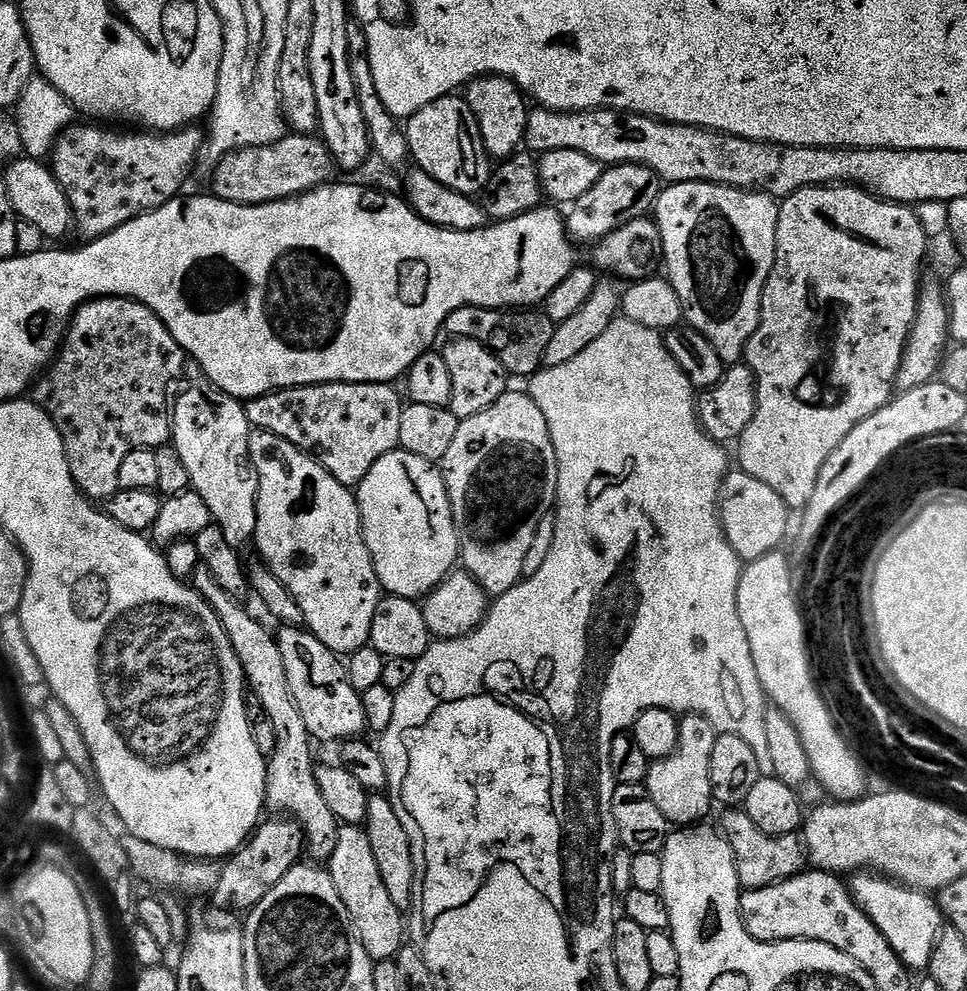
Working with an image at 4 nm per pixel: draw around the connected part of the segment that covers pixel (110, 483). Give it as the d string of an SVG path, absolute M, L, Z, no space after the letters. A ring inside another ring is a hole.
M110 296L98 300L90 300L76 309L76 314L72 318L71 325L66 333L66 339L63 341L58 355L53 359L47 371L35 381L34 392L36 388L36 396L34 395L34 403L52 419L58 434L62 434L66 458L70 462L70 474L74 478L76 485L80 487L80 491L89 500L93 502L111 500L112 495L118 490L116 471L122 466L126 454L130 454L136 448L155 449L159 445L167 444L171 441L172 417L170 415L170 396L168 400L168 383L171 382L172 376L178 375L183 370L184 360L186 361L186 353L174 338L174 334L170 334L170 330L166 330L166 326L158 318L158 314L154 314L154 310L150 310L144 304L139 304L137 300L123 300L121 296Z

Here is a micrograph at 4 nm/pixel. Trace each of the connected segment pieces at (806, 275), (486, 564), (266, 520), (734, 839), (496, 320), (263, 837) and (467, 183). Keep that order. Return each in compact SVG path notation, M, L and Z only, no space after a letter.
M825 186L822 188L803 188L794 194L783 197L780 204L780 213L778 214L778 234L776 235L776 261L774 262L774 270L770 274L770 278L764 287L762 294L762 302L760 303L760 325L758 330L754 330L754 334L750 338L748 348L744 351L744 360L746 361L752 373L756 375L756 409L754 410L754 418L750 422L750 426L746 426L746 430L741 434L738 441L740 447L740 464L738 464L739 471L750 474L754 478L758 478L758 482L766 482L766 486L770 486L770 490L774 490L774 494L778 494L778 498L782 498L782 502L786 502L789 509L803 510L808 507L810 498L813 497L814 486L817 485L818 476L822 471L826 460L834 454L834 450L842 444L842 440L860 422L866 418L870 418L878 410L888 405L889 401L893 399L896 389L896 379L898 378L899 367L902 366L903 354L907 349L907 340L911 336L912 327L915 324L916 311L919 306L919 296L922 285L922 277L920 278L920 267L926 264L926 257L929 255L929 239L926 230L922 230L922 222L918 222L916 217L915 207L907 204L896 204L892 200L882 200L879 196L872 195L871 192L859 186Z
M509 390L502 394L502 398L498 398L498 402L494 402L494 406L490 406L486 410L482 410L482 414L474 414L474 418L466 418L460 421L458 426L458 434L454 438L454 443L450 445L450 450L446 454L446 458L442 458L438 462L440 473L444 476L444 485L448 491L450 498L450 506L452 507L452 521L456 527L456 533L460 539L460 559L463 571L468 572L474 580L478 581L488 593L489 597L495 598L506 594L511 588L515 588L524 576L524 563L526 562L526 554L530 554L530 546L534 546L534 538L542 531L544 519L549 519L550 513L556 506L556 491L558 490L558 458L554 450L554 442L550 438L550 426L546 426L546 417L542 414L542 410L538 410L538 406L528 395L527 391Z
M256 430L249 435L248 454L254 475L262 485L256 495L258 518L254 541L254 548L260 551L259 559L268 565L278 582L290 590L302 610L308 631L334 653L357 652L370 641L370 626L374 622L374 610L378 610L382 599L382 589L362 534L355 491L342 486L342 482L335 480L301 448L269 432Z
M728 810L723 813L723 835L727 836L730 846L734 850L738 879L741 889L762 888L774 886L783 880L789 880L792 876L799 875L806 868L806 845L799 835L771 836L762 834L758 826L743 810Z
M462 306L446 318L443 326L449 337L461 340L470 338L474 342L482 342L498 362L508 371L509 377L524 376L531 378L534 373L544 367L546 349L550 347L550 338L554 338L557 325L552 323L548 313L543 310L505 310L503 308L479 308L478 306Z
M292 818L265 819L249 836L242 848L232 853L230 859L222 867L222 878L218 886L210 894L210 900L216 908L224 912L241 912L247 914L286 878L286 874L295 864L301 863L306 852L304 830Z
M463 95L443 96L430 102L430 106L418 110L418 114L407 117L406 135L414 164L416 160L415 167L442 182L442 186L470 197L483 193L488 187L488 177L494 168L484 149L478 122Z

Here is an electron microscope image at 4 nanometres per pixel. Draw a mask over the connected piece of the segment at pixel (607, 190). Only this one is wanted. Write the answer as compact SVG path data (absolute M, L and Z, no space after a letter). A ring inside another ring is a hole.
M618 164L605 167L601 171L600 180L594 182L594 186L586 190L582 198L578 198L570 205L569 212L572 213L567 213L566 216L569 237L581 245L582 243L591 245L614 234L622 226L647 217L656 207L656 197L661 184L660 177L644 164Z

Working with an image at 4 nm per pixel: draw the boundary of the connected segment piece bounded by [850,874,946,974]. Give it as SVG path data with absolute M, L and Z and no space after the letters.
M856 874L851 877L852 896L866 910L870 922L886 934L886 942L894 946L894 954L913 974L923 973L932 958L936 939L946 927L946 917L940 911L937 901L929 893L918 892L915 888L906 888L894 880L879 874Z

